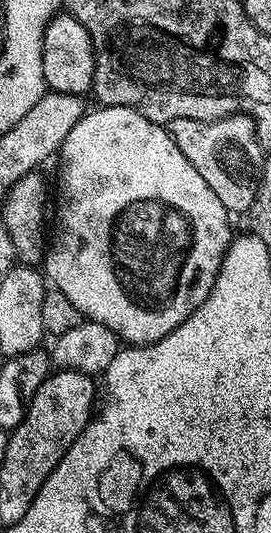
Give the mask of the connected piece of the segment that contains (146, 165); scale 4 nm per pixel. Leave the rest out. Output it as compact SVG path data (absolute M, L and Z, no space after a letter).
M104 105L95 107L92 113L91 110L84 112L77 127L73 127L73 131L69 131L62 149L57 154L58 161L59 185L63 188L63 198L59 201L59 218L56 221L54 218L53 221L55 238L52 241L50 238L49 248L45 253L46 280L54 288L59 289L61 295L69 298L73 307L77 307L77 311L81 311L86 320L96 321L109 327L109 331L116 333L120 342L126 343L128 346L148 345L157 339L165 339L165 335L169 335L177 327L181 327L181 323L185 323L185 319L189 319L189 315L193 315L193 311L197 311L197 307L201 307L201 303L205 303L205 299L209 299L209 291L213 291L213 283L221 271L221 263L233 240L232 218L221 203L221 199L217 199L217 195L213 195L213 187L209 187L209 183L205 183L205 179L201 179L197 167L193 167L193 163L189 163L189 159L185 159L185 155L181 155L177 143L173 143L171 134L164 126L159 125L156 121L145 119L145 115L141 115L137 110L129 107Z

